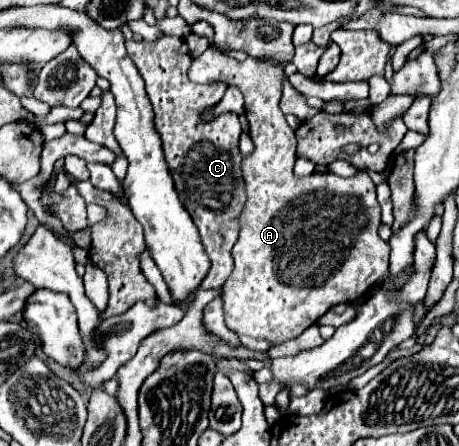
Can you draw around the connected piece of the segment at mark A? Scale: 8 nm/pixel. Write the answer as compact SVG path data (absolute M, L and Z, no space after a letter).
M207 48L199 58L193 60L189 70L189 78L193 82L207 84L211 82L211 76L221 76L221 80L235 84L245 96L245 116L249 120L249 134L255 150L243 156L241 162L247 200L239 216L239 238L231 250L235 266L223 286L221 300L225 322L235 334L265 338L273 346L297 338L331 306L355 302L375 284L392 282L396 288L402 288L415 271L415 267L411 266L396 277L389 272L389 244L377 234L377 194L375 184L369 178L369 170L359 170L357 176L351 178L341 178L329 171L314 172L307 178L293 176L295 134L279 108L285 80L283 68L285 64L273 64L269 58L249 56L245 62L237 62L217 48Z

